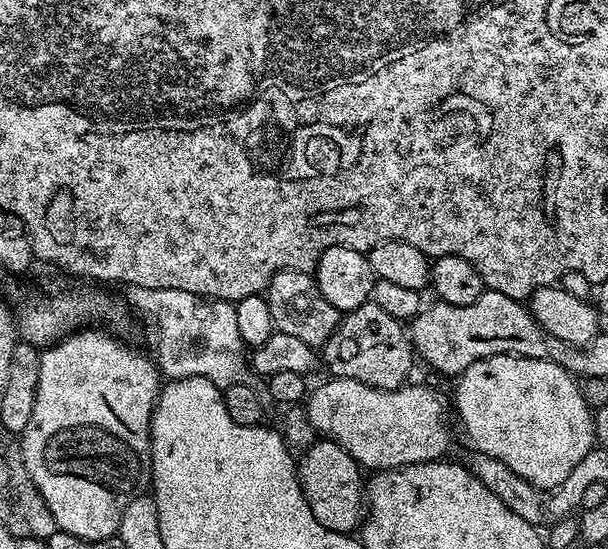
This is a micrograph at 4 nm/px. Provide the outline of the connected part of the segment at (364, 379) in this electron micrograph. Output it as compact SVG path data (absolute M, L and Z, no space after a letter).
M375 302L361 304L361 308L346 311L339 319L339 326L321 347L323 362L337 378L357 380L378 390L397 390L408 381L411 365L417 362L404 323L398 322L389 312L377 308Z

